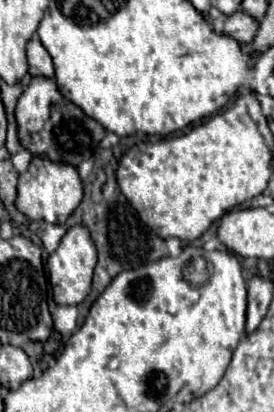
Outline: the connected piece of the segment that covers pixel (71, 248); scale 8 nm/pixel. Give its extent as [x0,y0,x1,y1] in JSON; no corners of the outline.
[48,225,96,305]

